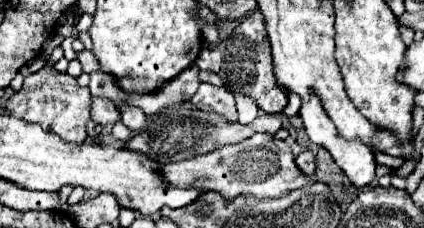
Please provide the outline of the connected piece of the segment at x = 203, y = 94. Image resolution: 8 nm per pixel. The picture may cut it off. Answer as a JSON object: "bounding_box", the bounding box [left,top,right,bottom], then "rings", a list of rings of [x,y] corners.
{"bounding_box":[189,84,237,122],"rings":[[[201,84],[189,102],[195,104],[203,112],[215,112],[223,116],[227,122],[237,122],[235,98],[227,88],[215,88],[211,84]]]}

